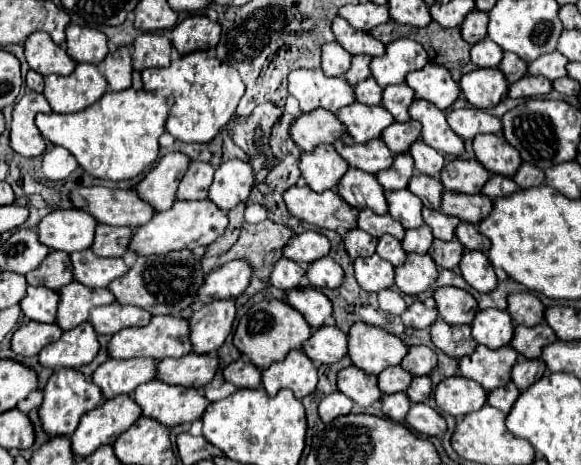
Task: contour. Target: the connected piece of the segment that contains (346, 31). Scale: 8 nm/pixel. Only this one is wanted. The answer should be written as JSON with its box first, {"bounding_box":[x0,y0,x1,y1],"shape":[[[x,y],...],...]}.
{"bounding_box":[331,16,385,56],"shape":[[[335,16],[333,26],[331,26],[337,42],[349,52],[349,54],[367,54],[367,56],[381,56],[385,54],[383,42],[375,40],[369,32],[353,28],[345,18]]]}

